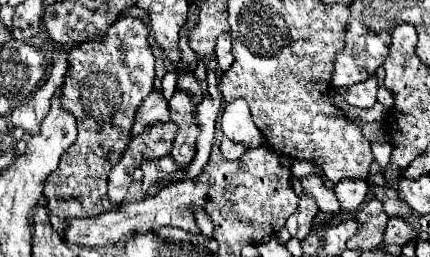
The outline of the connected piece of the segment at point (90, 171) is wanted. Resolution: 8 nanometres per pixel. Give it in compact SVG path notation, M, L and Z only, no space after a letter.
M121 17L111 25L111 31L107 33L107 39L103 41L91 41L91 43L79 43L69 51L69 69L65 83L61 87L61 107L65 107L79 125L77 141L63 153L63 159L59 167L47 177L43 195L47 197L47 211L51 225L57 233L65 235L67 231L67 219L71 217L95 217L105 211L117 211L119 203L113 203L107 197L107 183L109 183L109 171L115 163L121 161L123 151L127 151L131 143L131 127L135 121L135 111L143 103L143 99L153 91L153 79L155 79L155 57L149 45L149 25L143 19L137 17Z

